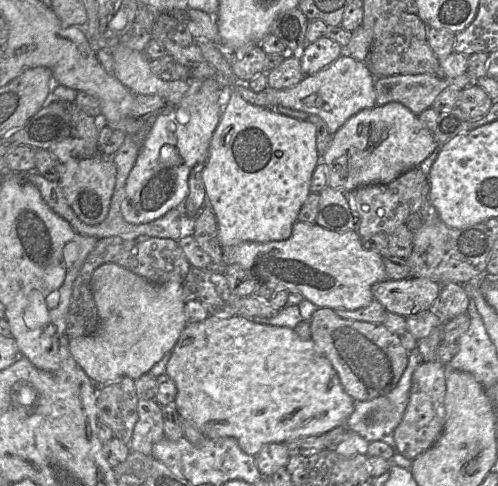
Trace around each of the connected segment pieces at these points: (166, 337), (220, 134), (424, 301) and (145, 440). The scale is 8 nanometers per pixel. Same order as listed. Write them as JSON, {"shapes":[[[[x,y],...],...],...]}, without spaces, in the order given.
{"shapes":[[[[112,262],[105,263],[94,271],[91,279],[91,290],[99,316],[98,329],[91,335],[69,339],[69,351],[73,359],[83,369],[83,371],[91,379],[91,381],[94,382],[94,384],[99,384],[103,386],[105,384],[115,382],[116,380],[122,377],[129,377],[133,380],[136,380],[142,375],[148,373],[151,368],[164,357],[166,353],[171,352],[173,350],[181,335],[181,332],[187,326],[187,323],[185,321],[185,302],[183,285],[184,282],[178,281],[167,282],[164,284],[154,284],[144,279],[143,277],[127,270],[126,268]]],[[[224,89],[224,108],[211,138],[209,155],[202,171],[207,205],[215,214],[218,239],[223,248],[242,242],[287,240],[310,194],[312,175],[321,159],[317,152],[314,124],[251,104],[238,91]]],[[[428,278],[385,280],[372,286],[373,297],[386,311],[404,317],[431,309],[440,291],[441,285]]],[[[139,400],[137,406],[138,420],[134,426],[132,439],[129,444],[130,451],[140,452],[151,456],[154,444],[164,438],[164,417],[162,407],[154,400]]]]}

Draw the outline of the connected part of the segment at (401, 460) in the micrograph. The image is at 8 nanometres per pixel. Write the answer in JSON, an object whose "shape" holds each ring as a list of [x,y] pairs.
{"shape":[[[417,347],[409,351],[407,367],[396,387],[387,396],[381,396],[368,401],[354,401],[354,411],[347,421],[348,430],[358,433],[369,443],[373,441],[383,441],[387,443],[394,452],[391,462],[405,469],[411,468],[412,460],[405,458],[398,451],[394,440],[394,431],[400,424],[408,405],[413,372],[422,361],[421,354]]]}

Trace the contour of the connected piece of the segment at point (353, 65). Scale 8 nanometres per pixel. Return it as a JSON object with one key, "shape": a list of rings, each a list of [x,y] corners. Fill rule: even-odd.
{"shape":[[[340,55],[333,63],[313,75],[305,76],[295,86],[263,90],[270,107],[283,106],[322,118],[333,135],[350,117],[376,103],[376,78],[368,66],[349,55]]]}

